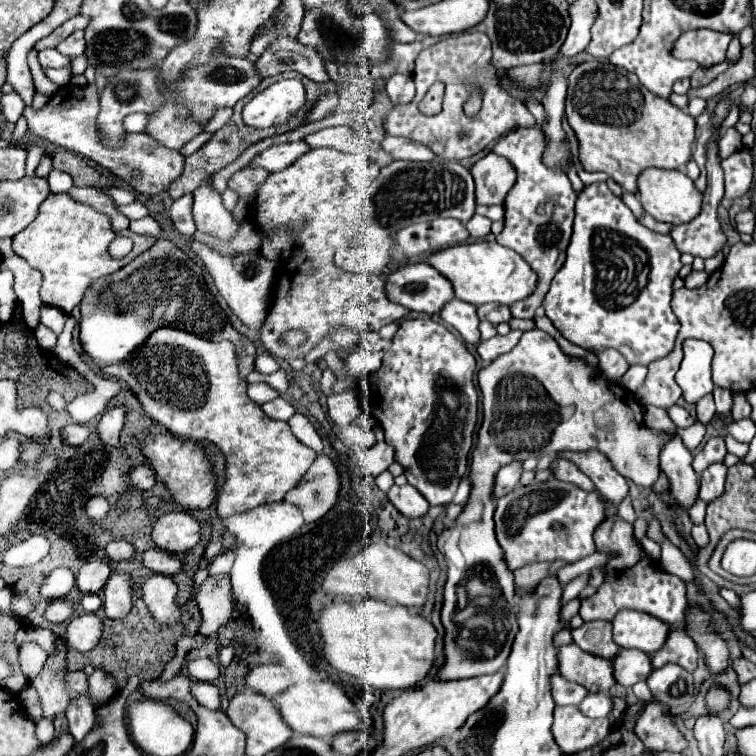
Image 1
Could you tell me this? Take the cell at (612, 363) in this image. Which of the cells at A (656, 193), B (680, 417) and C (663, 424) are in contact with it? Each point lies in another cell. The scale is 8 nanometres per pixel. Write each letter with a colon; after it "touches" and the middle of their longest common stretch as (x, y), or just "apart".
A: apart
B: apart
C: apart

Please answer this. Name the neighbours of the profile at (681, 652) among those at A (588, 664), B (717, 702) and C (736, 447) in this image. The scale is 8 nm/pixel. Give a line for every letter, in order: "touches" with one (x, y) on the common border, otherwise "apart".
A: apart
B: apart
C: apart

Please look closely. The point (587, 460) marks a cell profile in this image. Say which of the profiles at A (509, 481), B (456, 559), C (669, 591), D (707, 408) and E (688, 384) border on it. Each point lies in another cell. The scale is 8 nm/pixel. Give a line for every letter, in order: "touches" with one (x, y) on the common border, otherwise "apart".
A: apart
B: touches (604, 454)
C: touches (610, 501)
D: apart
E: apart

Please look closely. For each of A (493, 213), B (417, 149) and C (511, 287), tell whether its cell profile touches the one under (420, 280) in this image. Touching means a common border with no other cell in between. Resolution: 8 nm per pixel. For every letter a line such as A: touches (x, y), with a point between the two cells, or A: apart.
A: apart
B: apart
C: touches (441, 275)

